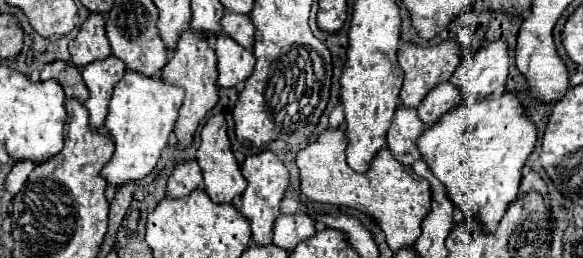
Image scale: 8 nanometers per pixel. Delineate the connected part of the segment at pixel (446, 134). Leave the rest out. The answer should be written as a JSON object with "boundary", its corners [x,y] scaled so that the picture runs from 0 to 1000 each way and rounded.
{"boundary":[[[861,353],[834,384],[813,391],[806,407],[786,399],[772,438],[758,446],[741,492],[734,492],[717,539],[717,585],[741,655],[744,686],[765,725],[768,764],[803,833],[820,841],[834,895],[847,895],[875,779],[889,764],[889,725],[895,694],[895,647],[919,562],[919,477],[902,446],[885,353]]]}

